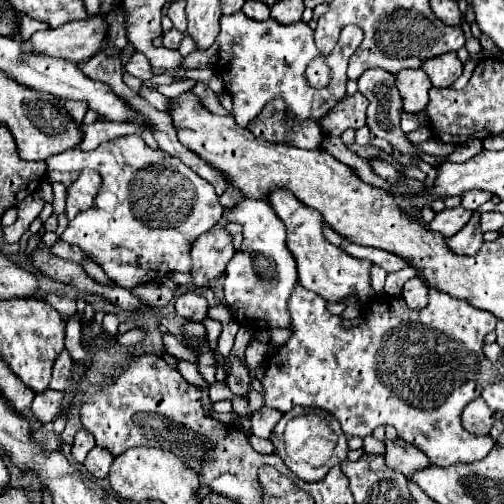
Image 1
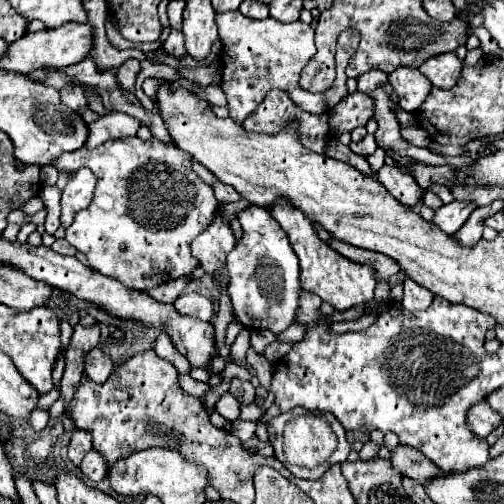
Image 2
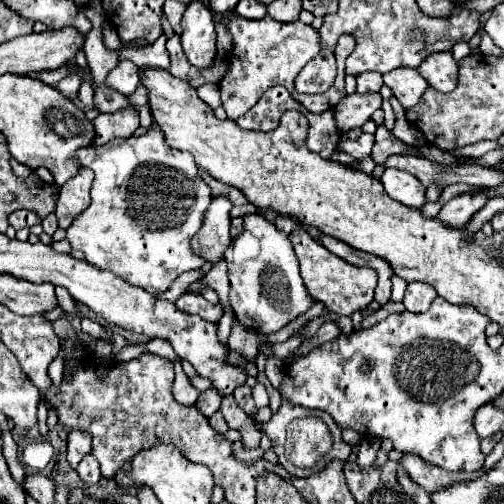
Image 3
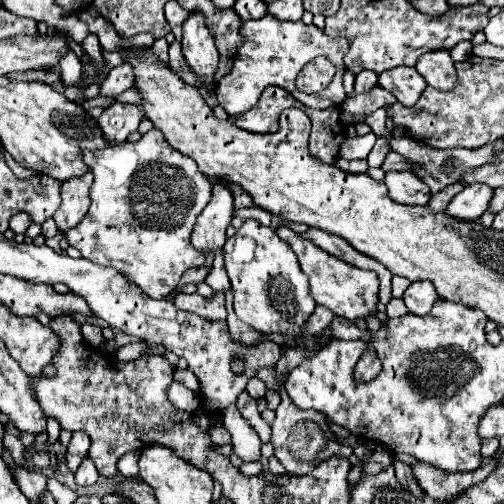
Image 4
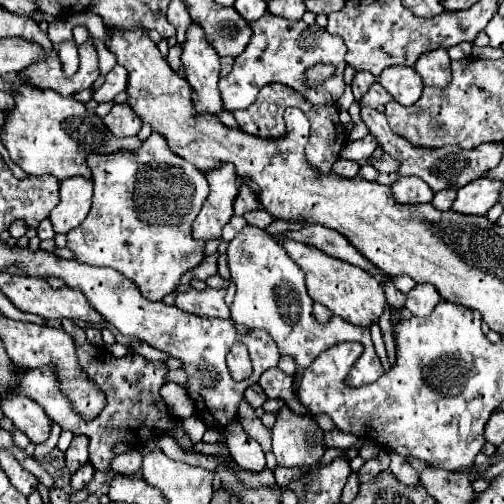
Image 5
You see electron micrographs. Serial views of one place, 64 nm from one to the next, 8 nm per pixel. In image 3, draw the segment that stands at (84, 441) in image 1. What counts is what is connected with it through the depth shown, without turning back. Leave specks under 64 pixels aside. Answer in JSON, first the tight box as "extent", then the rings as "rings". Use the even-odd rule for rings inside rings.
{"extent":[68,430,90,468],"rings":[[[72,430],[68,434],[68,462],[72,468],[76,468],[80,464],[80,460],[90,452],[90,436],[88,432],[80,432],[80,430]]]}

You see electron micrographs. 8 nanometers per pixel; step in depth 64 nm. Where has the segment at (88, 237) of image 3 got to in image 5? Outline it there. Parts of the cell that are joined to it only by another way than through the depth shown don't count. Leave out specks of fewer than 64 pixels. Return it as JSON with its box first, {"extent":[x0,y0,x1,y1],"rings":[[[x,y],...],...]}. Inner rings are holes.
{"extent":[66,132,210,300],"rings":[[[152,132],[136,152],[118,150],[114,154],[90,154],[86,162],[94,180],[92,210],[78,228],[68,232],[66,246],[74,250],[76,260],[92,266],[114,268],[132,280],[140,288],[142,296],[148,300],[162,300],[166,294],[176,290],[180,276],[186,270],[196,268],[204,260],[204,246],[192,240],[192,222],[210,192],[204,174],[194,164],[174,154],[158,132]]]}

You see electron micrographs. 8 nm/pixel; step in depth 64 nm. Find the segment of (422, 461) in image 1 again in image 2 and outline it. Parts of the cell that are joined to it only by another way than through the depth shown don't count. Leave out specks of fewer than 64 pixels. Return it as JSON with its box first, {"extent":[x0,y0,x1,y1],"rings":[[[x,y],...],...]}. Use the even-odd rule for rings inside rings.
{"extent":[390,444,442,484],"rings":[[[398,444],[390,450],[390,464],[402,476],[408,476],[422,484],[432,476],[442,476],[442,472],[436,468],[436,464],[432,464],[432,460],[428,460],[420,450],[404,444]]]}

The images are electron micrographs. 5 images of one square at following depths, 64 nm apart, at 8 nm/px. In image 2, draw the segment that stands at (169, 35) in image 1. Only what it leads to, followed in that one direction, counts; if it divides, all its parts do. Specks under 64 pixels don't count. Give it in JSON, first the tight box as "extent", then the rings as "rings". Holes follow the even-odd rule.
{"extent":[164,30,186,58],"rings":[[[172,30],[168,40],[164,42],[164,50],[176,58],[182,58],[186,56],[186,50],[184,50],[184,36],[180,30]]]}

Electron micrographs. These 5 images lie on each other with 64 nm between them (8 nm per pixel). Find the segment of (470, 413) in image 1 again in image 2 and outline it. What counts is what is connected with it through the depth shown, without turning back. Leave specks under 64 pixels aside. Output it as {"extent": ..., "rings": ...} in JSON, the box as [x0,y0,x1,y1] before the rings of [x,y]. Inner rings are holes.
{"extent":[468,400,502,438],"rings":[[[480,400],[468,410],[468,426],[480,438],[486,438],[500,424],[500,420],[502,416],[494,412],[486,400]]]}

